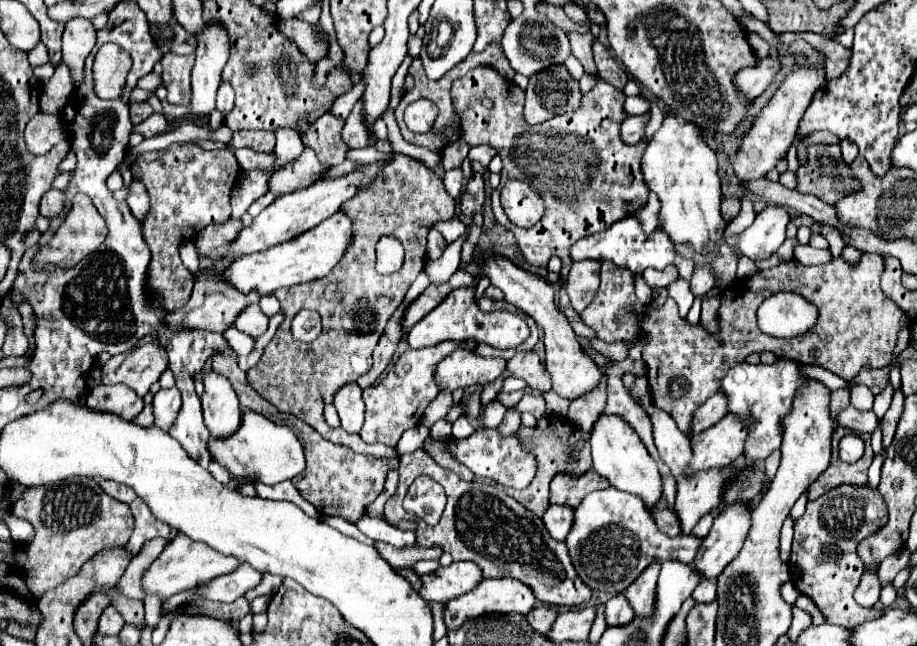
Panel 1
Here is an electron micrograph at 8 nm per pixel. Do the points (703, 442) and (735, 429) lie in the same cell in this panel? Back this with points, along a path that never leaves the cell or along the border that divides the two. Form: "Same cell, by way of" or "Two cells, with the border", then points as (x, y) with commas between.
Same cell, by way of (719, 436)

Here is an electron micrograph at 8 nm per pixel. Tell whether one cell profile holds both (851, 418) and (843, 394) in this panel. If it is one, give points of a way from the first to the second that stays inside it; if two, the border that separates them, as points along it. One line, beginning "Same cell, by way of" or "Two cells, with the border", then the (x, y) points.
Two cells, with the border (837, 426), (838, 414), (843, 409), (846, 409), (847, 407), (849, 407), (849, 405), (851, 405)

